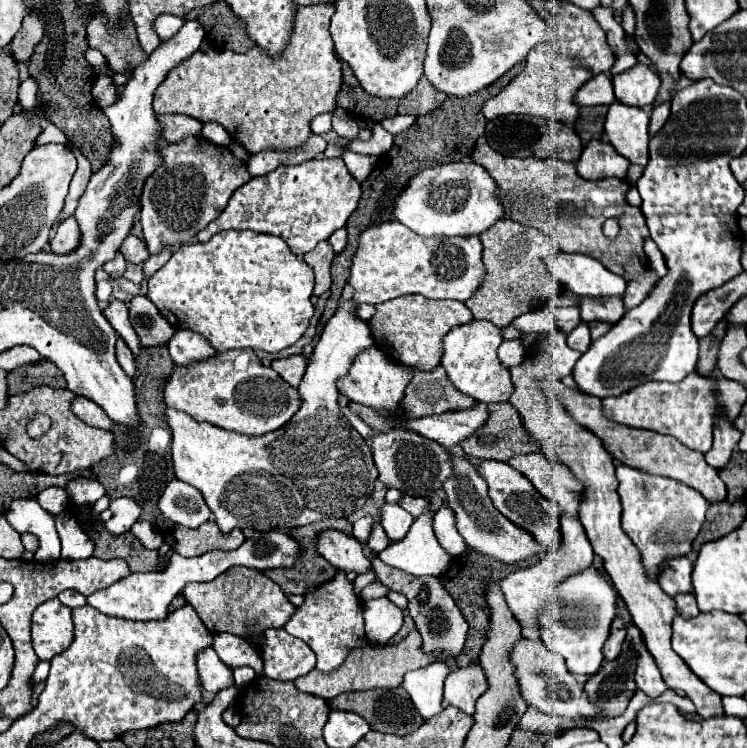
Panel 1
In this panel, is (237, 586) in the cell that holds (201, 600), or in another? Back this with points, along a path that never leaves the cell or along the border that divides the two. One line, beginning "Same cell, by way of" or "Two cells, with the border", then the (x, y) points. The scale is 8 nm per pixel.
Same cell, by way of (230, 597)

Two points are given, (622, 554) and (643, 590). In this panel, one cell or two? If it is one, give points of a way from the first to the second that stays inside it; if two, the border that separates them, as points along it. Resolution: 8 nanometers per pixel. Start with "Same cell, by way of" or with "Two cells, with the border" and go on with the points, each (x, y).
Same cell, by way of (632, 572)

